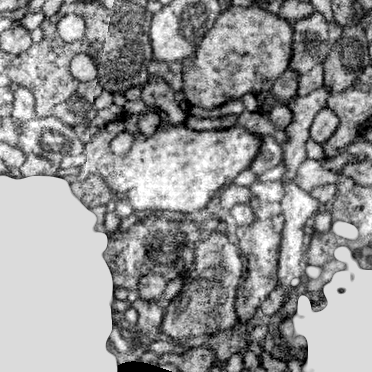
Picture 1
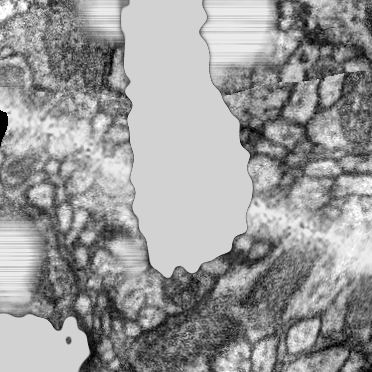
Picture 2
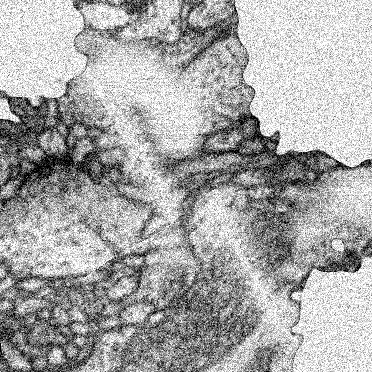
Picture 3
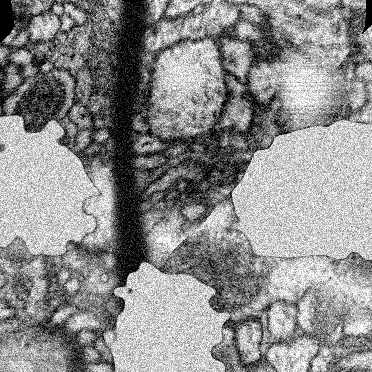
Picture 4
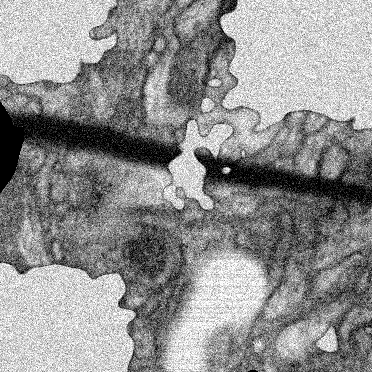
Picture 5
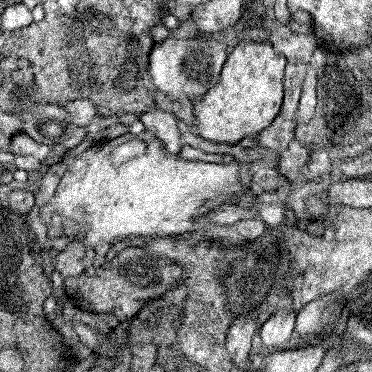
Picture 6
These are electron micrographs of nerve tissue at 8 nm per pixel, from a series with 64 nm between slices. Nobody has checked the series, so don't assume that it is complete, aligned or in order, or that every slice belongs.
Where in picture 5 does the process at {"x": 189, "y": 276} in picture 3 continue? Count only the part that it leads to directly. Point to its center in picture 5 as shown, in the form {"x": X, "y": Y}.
{"x": 147, "y": 254}

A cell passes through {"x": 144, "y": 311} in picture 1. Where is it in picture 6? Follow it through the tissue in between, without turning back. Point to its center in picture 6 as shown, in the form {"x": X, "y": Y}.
{"x": 143, "y": 354}

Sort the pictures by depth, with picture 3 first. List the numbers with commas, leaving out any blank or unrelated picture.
3, 4, 2, 6, 5, 1

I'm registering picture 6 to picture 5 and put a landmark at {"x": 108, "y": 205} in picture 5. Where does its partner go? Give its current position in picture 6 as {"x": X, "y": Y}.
{"x": 99, "y": 234}

